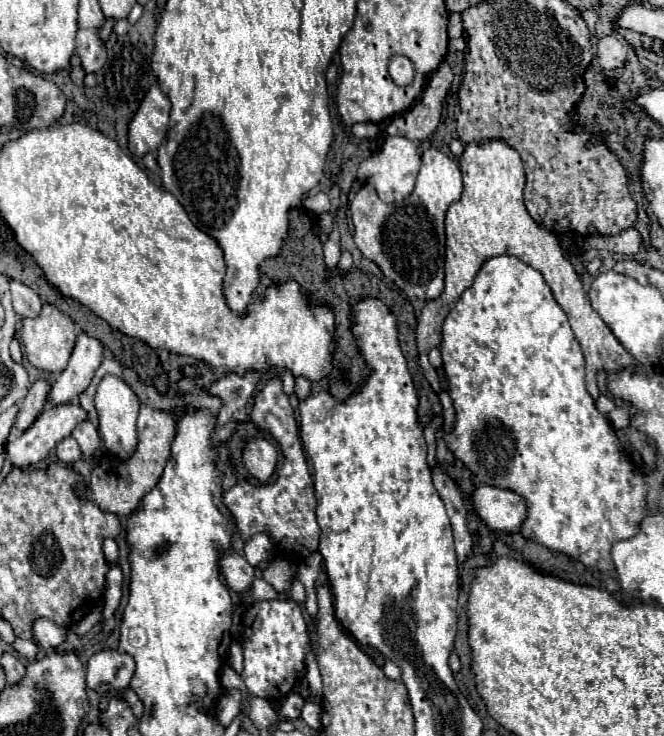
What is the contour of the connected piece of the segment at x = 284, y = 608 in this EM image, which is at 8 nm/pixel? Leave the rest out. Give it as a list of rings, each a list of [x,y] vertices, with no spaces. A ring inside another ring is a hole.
[[[257,601],[253,603],[257,615],[251,623],[251,637],[243,643],[243,683],[253,697],[281,699],[291,693],[297,677],[305,669],[309,647],[307,621],[303,619],[301,607],[295,601]]]

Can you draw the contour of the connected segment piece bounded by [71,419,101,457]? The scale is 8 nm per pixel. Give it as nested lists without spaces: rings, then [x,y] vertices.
[[[87,419],[73,429],[71,437],[79,443],[81,453],[83,453],[85,457],[91,457],[91,455],[95,453],[95,449],[99,447],[99,443],[101,443],[97,429],[95,429],[95,427],[91,425],[91,421],[87,421]]]

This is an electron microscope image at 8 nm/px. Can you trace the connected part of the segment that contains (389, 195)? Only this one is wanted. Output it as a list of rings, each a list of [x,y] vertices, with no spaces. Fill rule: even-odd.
[[[387,137],[387,141],[377,153],[361,162],[357,171],[357,179],[367,185],[373,185],[381,201],[401,202],[414,190],[420,167],[419,143],[407,141],[405,137]]]

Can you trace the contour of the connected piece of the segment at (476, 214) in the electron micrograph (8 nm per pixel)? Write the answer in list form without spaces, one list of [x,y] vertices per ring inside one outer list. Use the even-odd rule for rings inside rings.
[[[483,141],[483,143],[465,145],[465,153],[461,155],[459,163],[461,163],[461,173],[463,173],[463,195],[457,203],[449,207],[447,217],[445,217],[445,231],[447,231],[445,291],[441,293],[441,297],[425,303],[417,319],[417,331],[415,331],[417,349],[419,349],[419,365],[423,369],[423,375],[435,389],[435,393],[439,393],[439,379],[437,379],[435,367],[427,359],[427,353],[433,347],[441,345],[442,325],[447,313],[455,307],[455,301],[459,301],[461,293],[471,285],[481,265],[489,257],[497,257],[497,255],[519,257],[523,263],[531,265],[545,277],[557,303],[567,313],[577,341],[581,343],[581,349],[585,353],[585,363],[587,363],[585,365],[587,391],[595,399],[599,397],[597,383],[595,383],[595,375],[599,371],[605,371],[609,375],[625,371],[625,369],[641,371],[641,365],[637,363],[637,359],[617,341],[611,329],[593,311],[589,297],[581,285],[581,279],[577,277],[573,265],[561,253],[561,245],[557,237],[551,231],[539,227],[527,213],[525,203],[523,203],[525,171],[523,171],[519,153],[515,153],[515,149],[511,149],[503,141]]]

